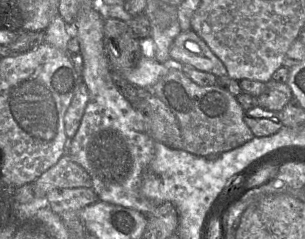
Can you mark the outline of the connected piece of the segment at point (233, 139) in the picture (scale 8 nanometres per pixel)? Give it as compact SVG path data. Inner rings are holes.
M170 68L151 91L176 117L185 151L203 157L215 156L235 149L255 137L244 120L245 110L234 95L217 85L196 84L181 68Z

